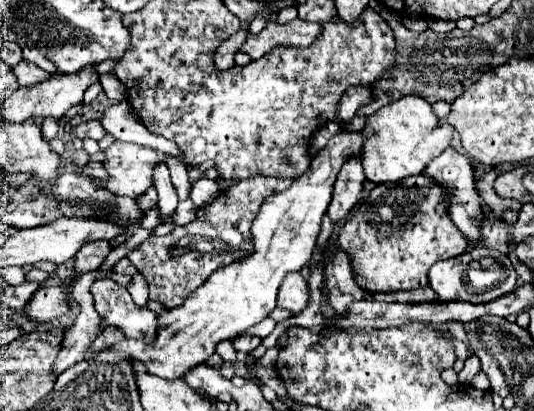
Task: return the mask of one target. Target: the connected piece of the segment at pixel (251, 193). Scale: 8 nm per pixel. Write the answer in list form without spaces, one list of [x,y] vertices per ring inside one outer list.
[[[255,175],[231,185],[227,191],[219,193],[215,201],[197,209],[195,221],[183,227],[175,227],[165,237],[145,239],[133,253],[129,253],[131,263],[139,269],[149,285],[149,299],[161,303],[163,307],[179,307],[195,287],[201,287],[207,277],[223,265],[229,265],[251,251],[251,221],[257,215],[259,205],[267,195],[283,191],[291,181]]]

